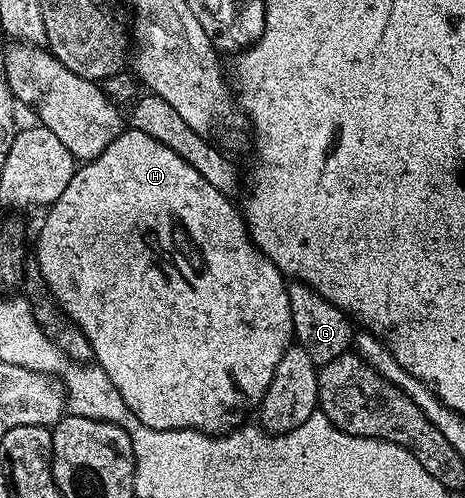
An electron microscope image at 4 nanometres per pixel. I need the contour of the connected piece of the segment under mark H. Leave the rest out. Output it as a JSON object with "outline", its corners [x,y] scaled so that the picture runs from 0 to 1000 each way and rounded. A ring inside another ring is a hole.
{"outline":[[[269,259],[245,283],[237,283],[237,291],[228,291],[228,299],[219,299],[219,307],[211,315],[187,321],[178,331],[166,333],[151,363],[133,392],[120,404],[110,408],[101,418],[103,434],[95,440],[95,450],[86,456],[86,474],[77,480],[77,504],[73,518],[82,524],[82,532],[90,540],[90,556],[99,564],[99,572],[108,580],[108,588],[125,604],[125,612],[144,629],[168,653],[168,661],[176,661],[176,669],[185,669],[185,677],[198,695],[198,711],[206,735],[217,737],[228,749],[228,757],[237,757],[237,765],[245,765],[245,781],[254,781],[254,789],[262,797],[267,811],[280,821],[280,829],[288,829],[288,837],[297,837],[297,845],[305,845],[305,853],[323,853],[323,861],[333,865],[355,865],[357,861],[413,861],[415,865],[432,865],[445,873],[488,873],[492,865],[508,863],[527,847],[525,841],[533,831],[548,827],[559,815],[563,797],[572,789],[572,781],[581,773],[581,757],[589,757],[589,741],[598,741],[598,725],[606,713],[615,709],[622,691],[630,687],[630,665],[626,645],[624,596],[619,594],[619,568],[615,554],[606,550],[572,518],[542,488],[542,474],[533,468],[533,450],[520,430],[518,418],[499,410],[501,402],[492,394],[480,392],[469,380],[458,376],[434,355],[426,341],[391,319],[374,301],[359,297],[346,283],[335,283],[331,275],[316,273],[314,267],[286,259]]]}

